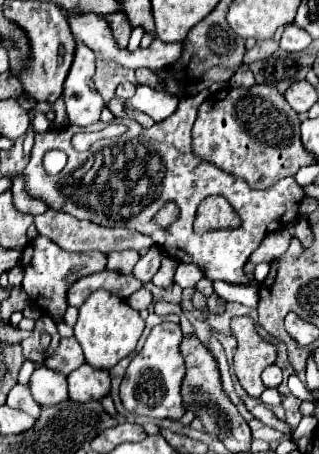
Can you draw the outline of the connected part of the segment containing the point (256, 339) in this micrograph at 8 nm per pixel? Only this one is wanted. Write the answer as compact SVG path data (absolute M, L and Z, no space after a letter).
M234 317L232 335L238 339L234 371L246 393L252 397L260 397L258 391L264 391L260 373L266 369L266 365L274 363L276 347L256 333L256 327L250 317Z

